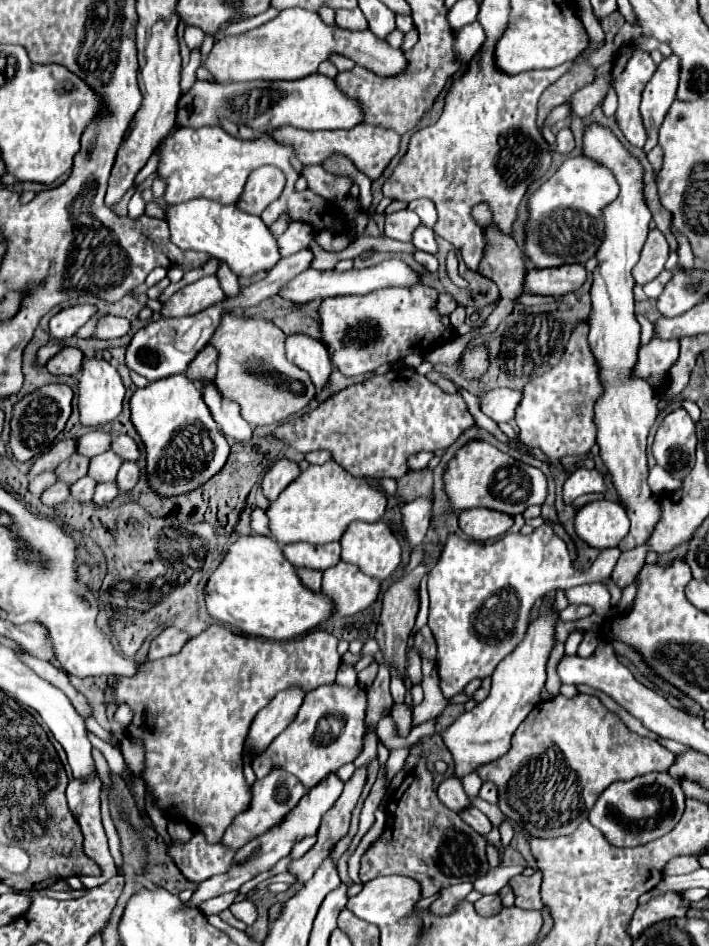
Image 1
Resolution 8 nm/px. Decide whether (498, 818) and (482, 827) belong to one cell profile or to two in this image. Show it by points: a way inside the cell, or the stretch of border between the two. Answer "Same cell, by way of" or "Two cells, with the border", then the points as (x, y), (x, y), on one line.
Two cells, with the border (472, 806), (476, 807), (478, 810), (481, 810), (489, 818), (489, 821), (494, 826)

